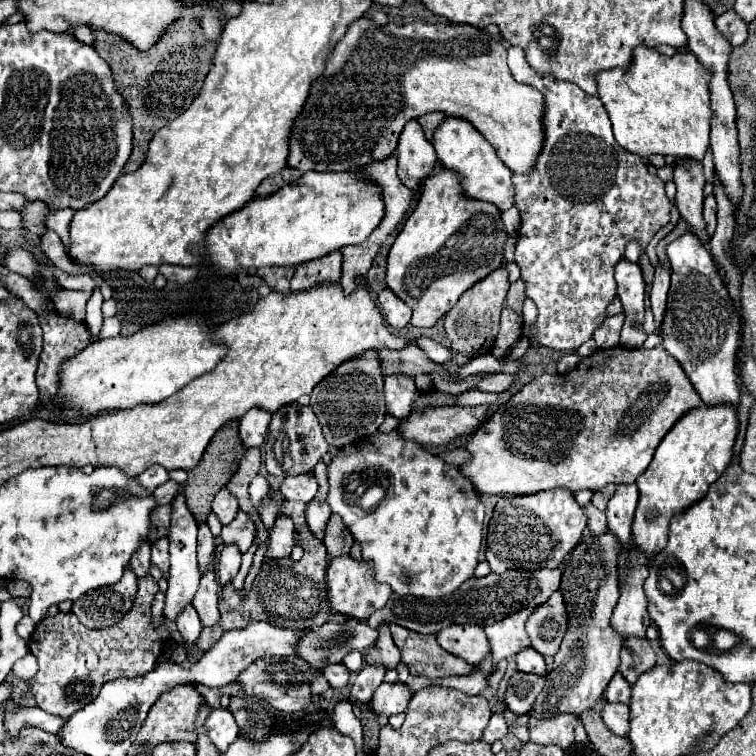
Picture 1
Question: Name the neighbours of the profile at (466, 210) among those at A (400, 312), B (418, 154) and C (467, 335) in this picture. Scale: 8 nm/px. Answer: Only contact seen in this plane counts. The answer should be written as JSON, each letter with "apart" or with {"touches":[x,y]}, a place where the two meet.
{"A":{"touches":[403,301]},"B":{"touches":[421,182]},"C":{"touches":[471,286]}}

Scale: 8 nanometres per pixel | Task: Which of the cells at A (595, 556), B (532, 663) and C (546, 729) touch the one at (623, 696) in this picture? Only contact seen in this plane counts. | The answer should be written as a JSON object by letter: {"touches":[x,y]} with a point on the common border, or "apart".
{"A":{"touches":[609,681]},"B":"apart","C":"apart"}

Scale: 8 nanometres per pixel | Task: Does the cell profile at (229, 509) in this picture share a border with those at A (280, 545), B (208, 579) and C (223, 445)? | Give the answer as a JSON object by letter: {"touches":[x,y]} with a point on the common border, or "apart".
{"A":"apart","B":"apart","C":{"touches":[213,497]}}

